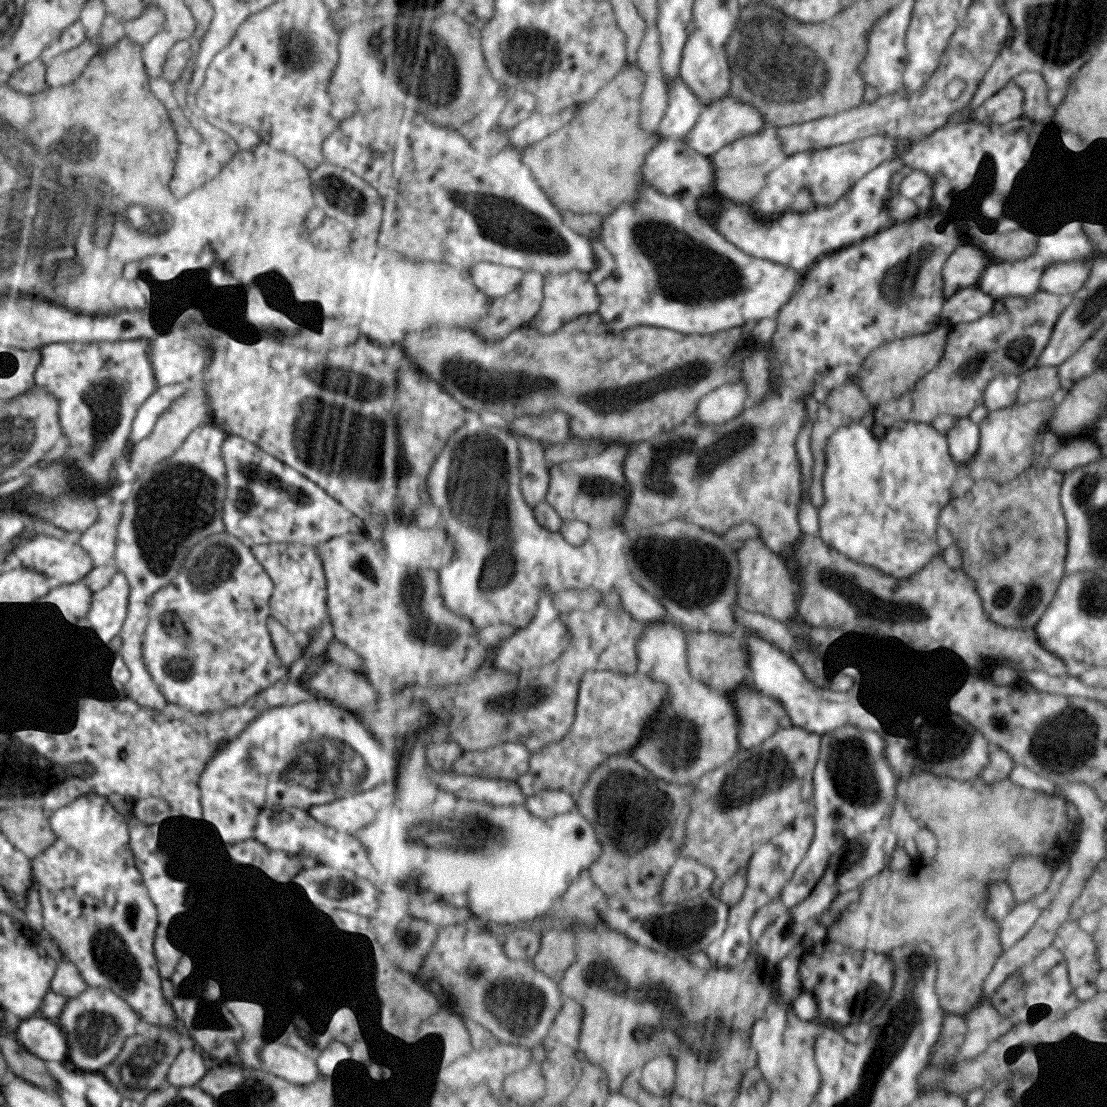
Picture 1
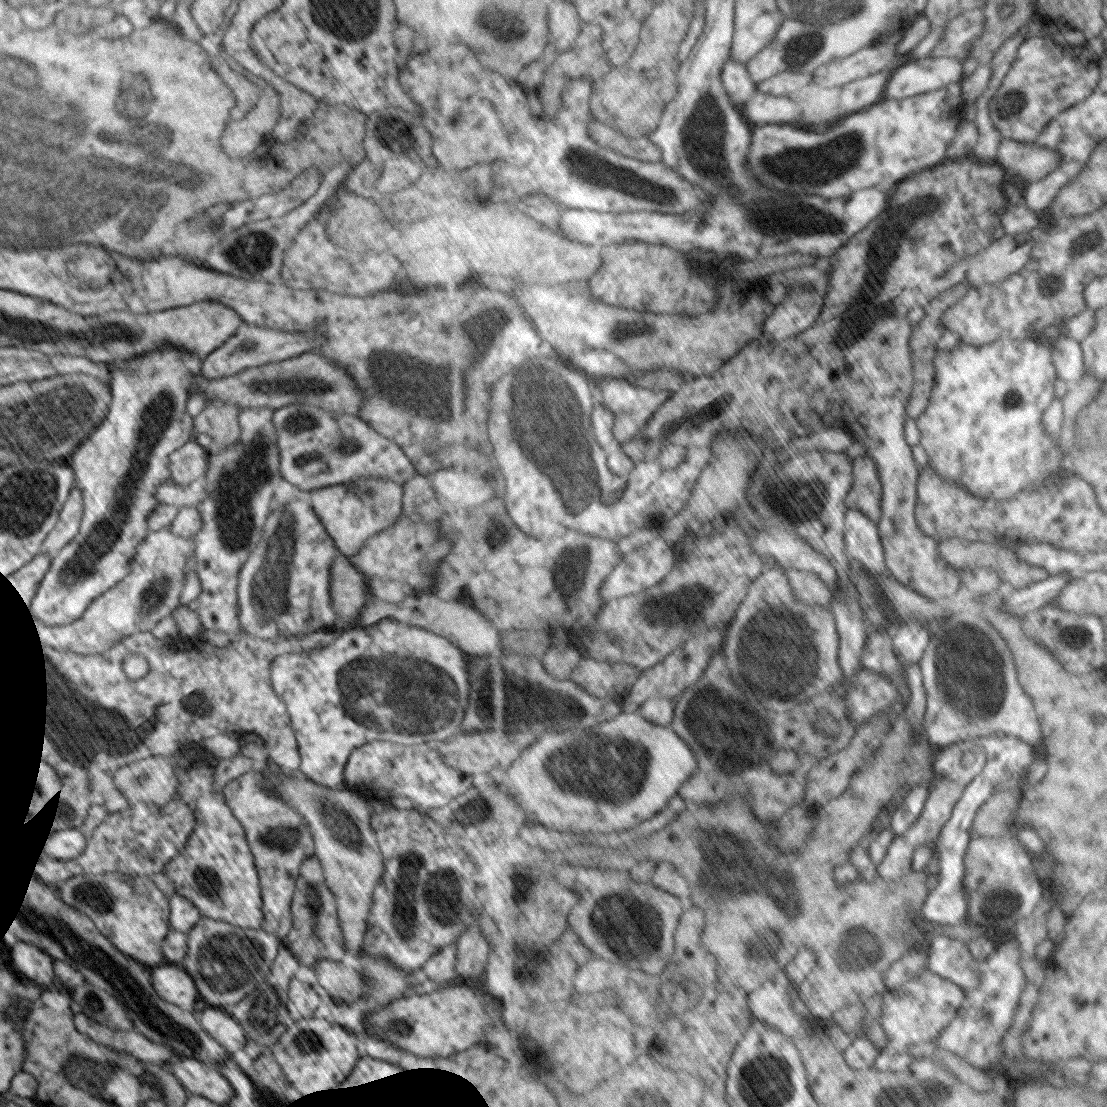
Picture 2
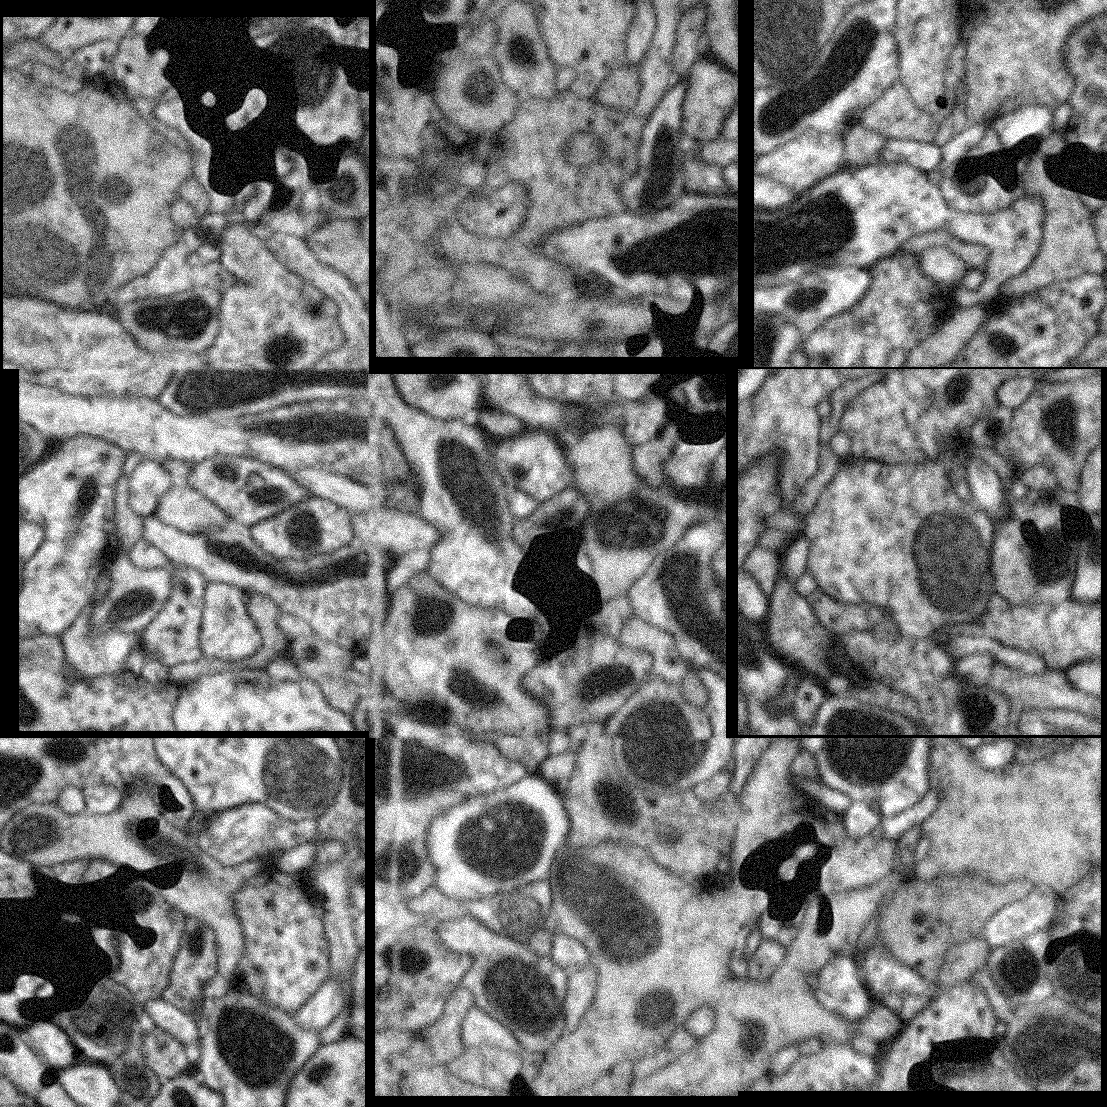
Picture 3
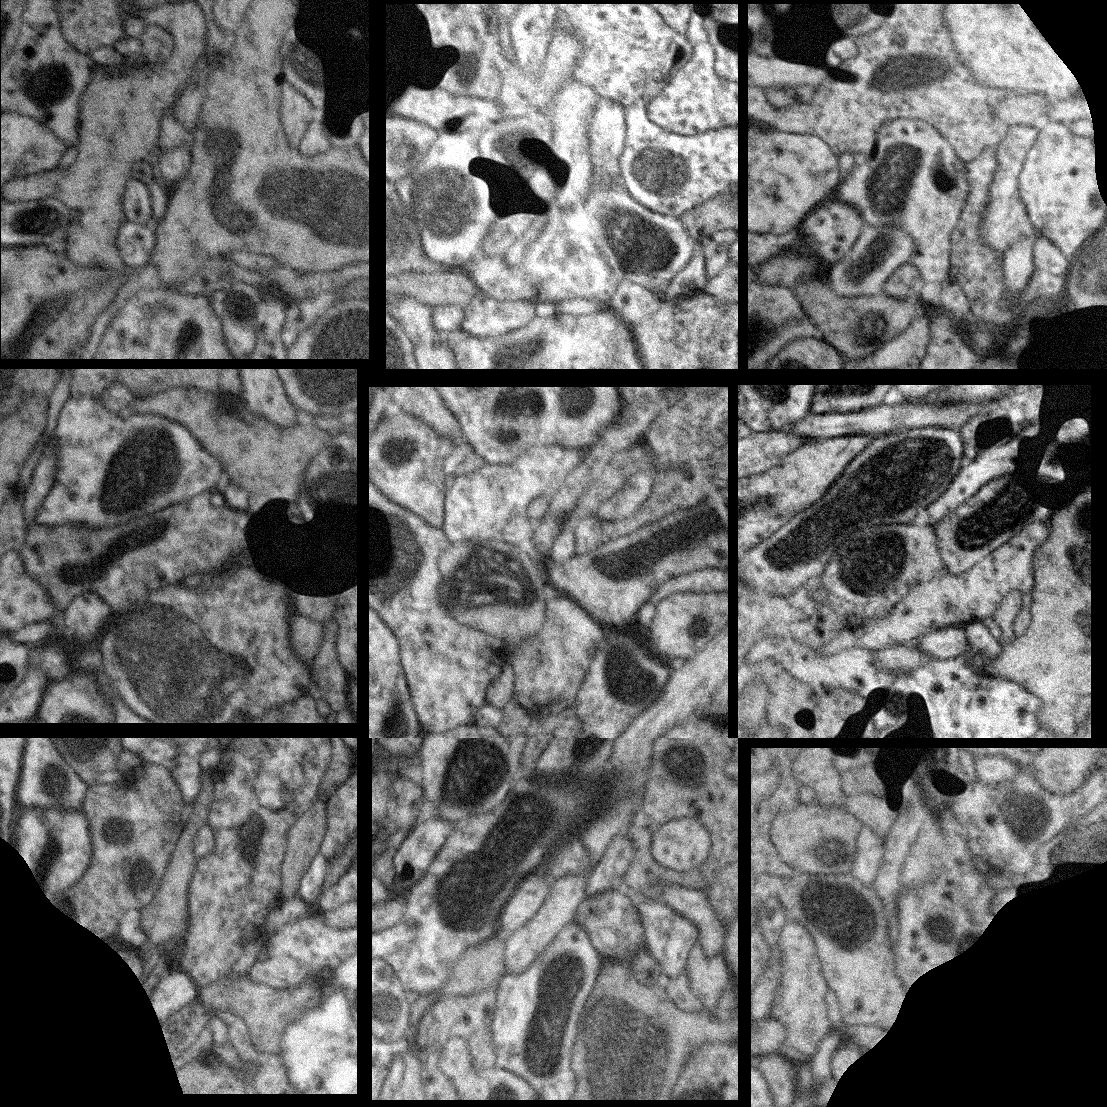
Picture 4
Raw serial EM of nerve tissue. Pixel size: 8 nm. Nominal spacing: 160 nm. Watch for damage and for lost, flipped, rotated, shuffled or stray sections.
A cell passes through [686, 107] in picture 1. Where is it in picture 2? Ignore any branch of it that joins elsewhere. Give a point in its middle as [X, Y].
[736, 77]

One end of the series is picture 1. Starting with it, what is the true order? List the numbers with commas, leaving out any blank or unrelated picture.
1, 2, 3, 4

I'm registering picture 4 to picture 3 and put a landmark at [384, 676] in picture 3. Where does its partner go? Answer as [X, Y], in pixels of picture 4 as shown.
[634, 313]

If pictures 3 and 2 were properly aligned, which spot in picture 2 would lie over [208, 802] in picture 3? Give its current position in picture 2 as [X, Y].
[322, 738]

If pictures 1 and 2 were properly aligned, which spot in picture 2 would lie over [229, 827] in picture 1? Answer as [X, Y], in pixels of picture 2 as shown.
[340, 762]

